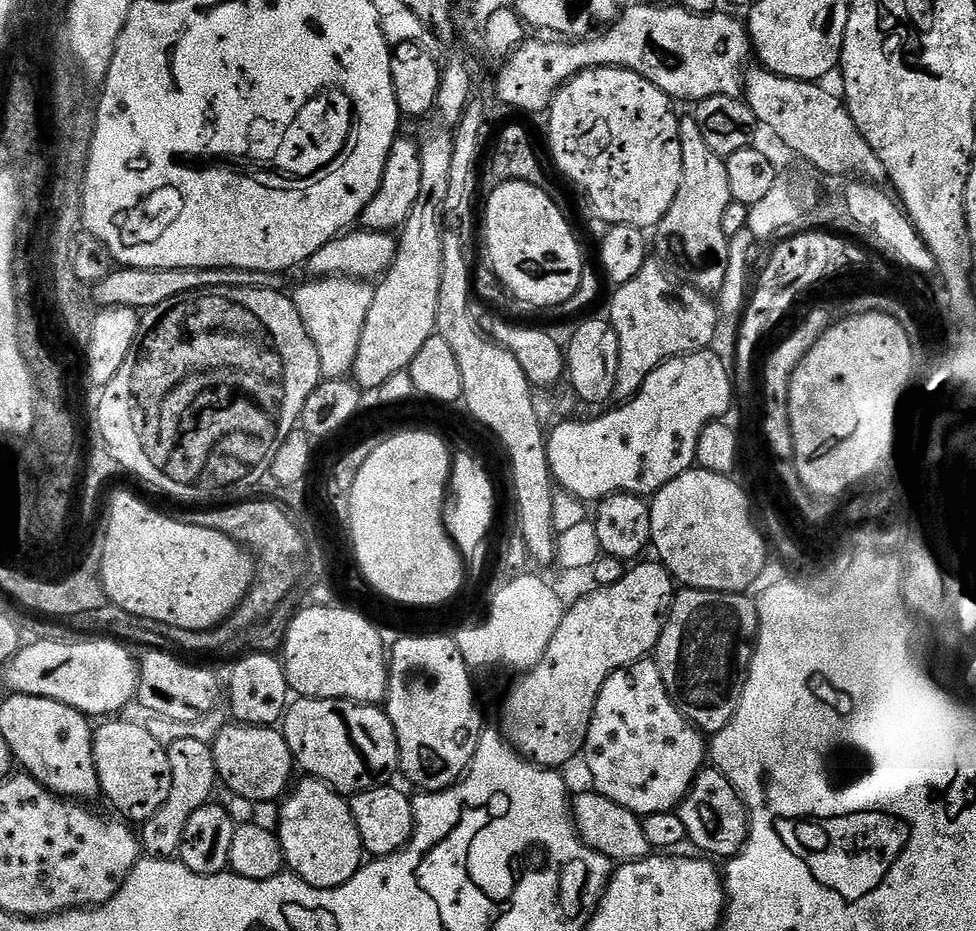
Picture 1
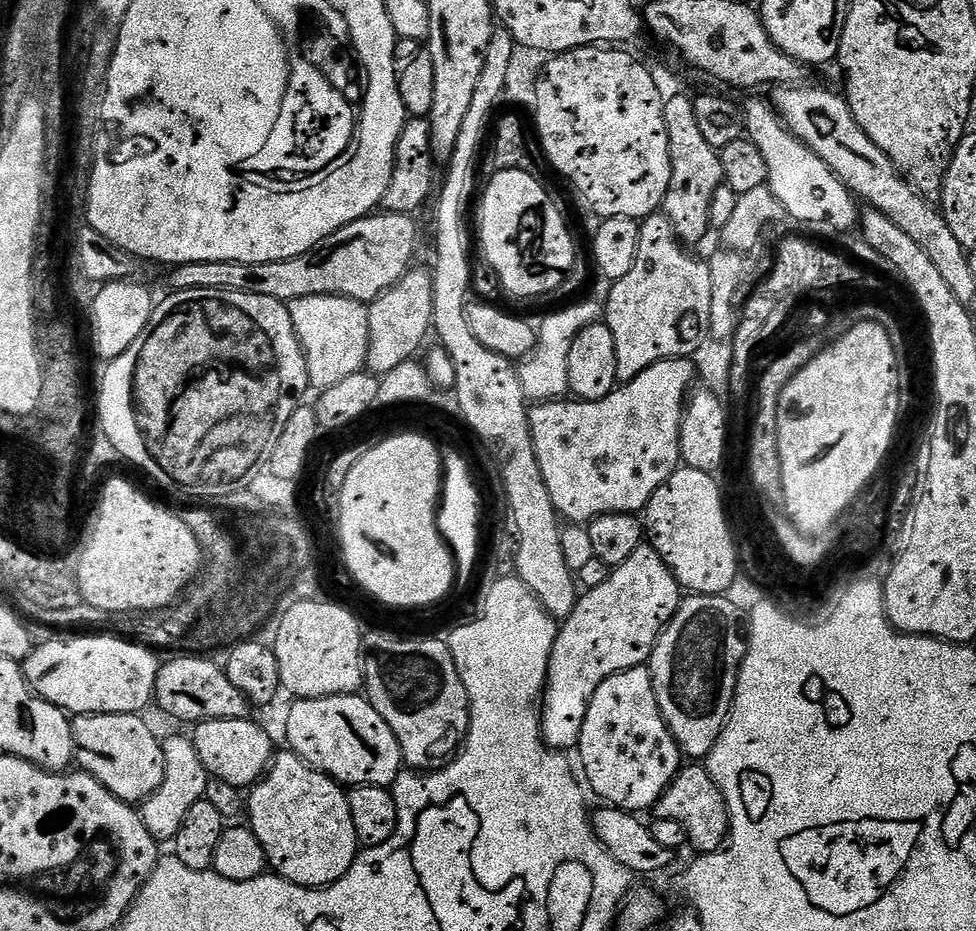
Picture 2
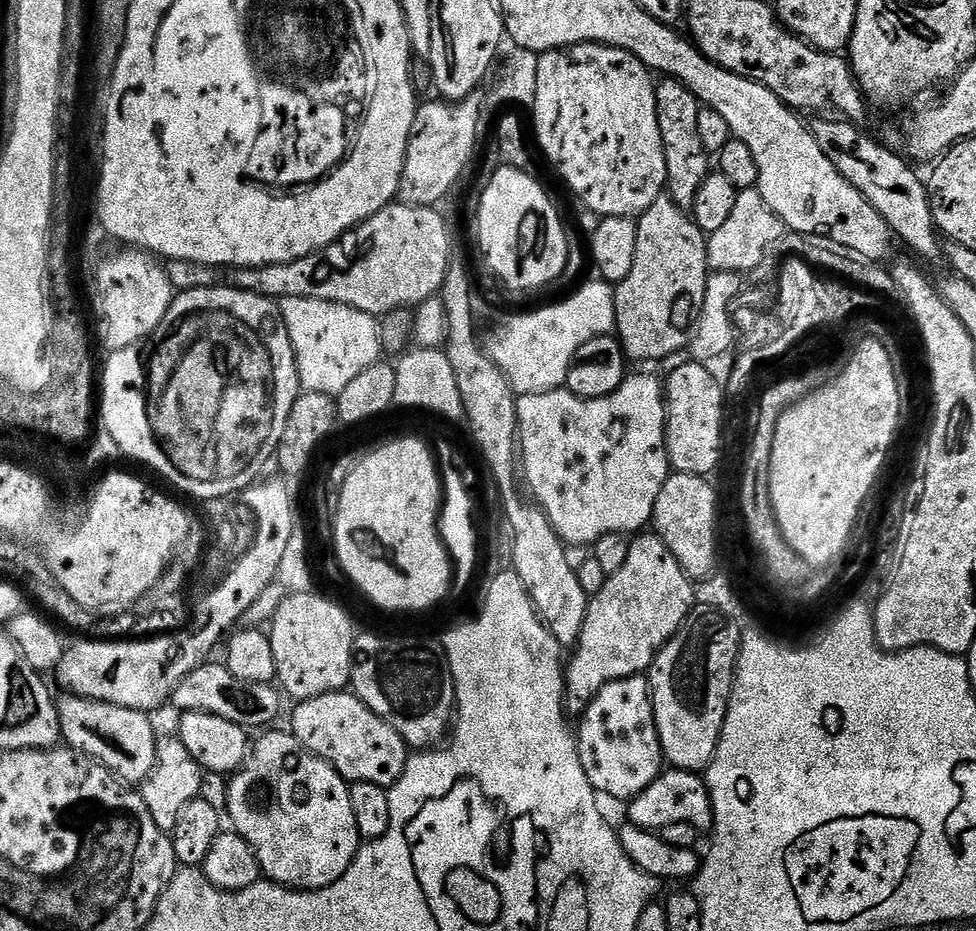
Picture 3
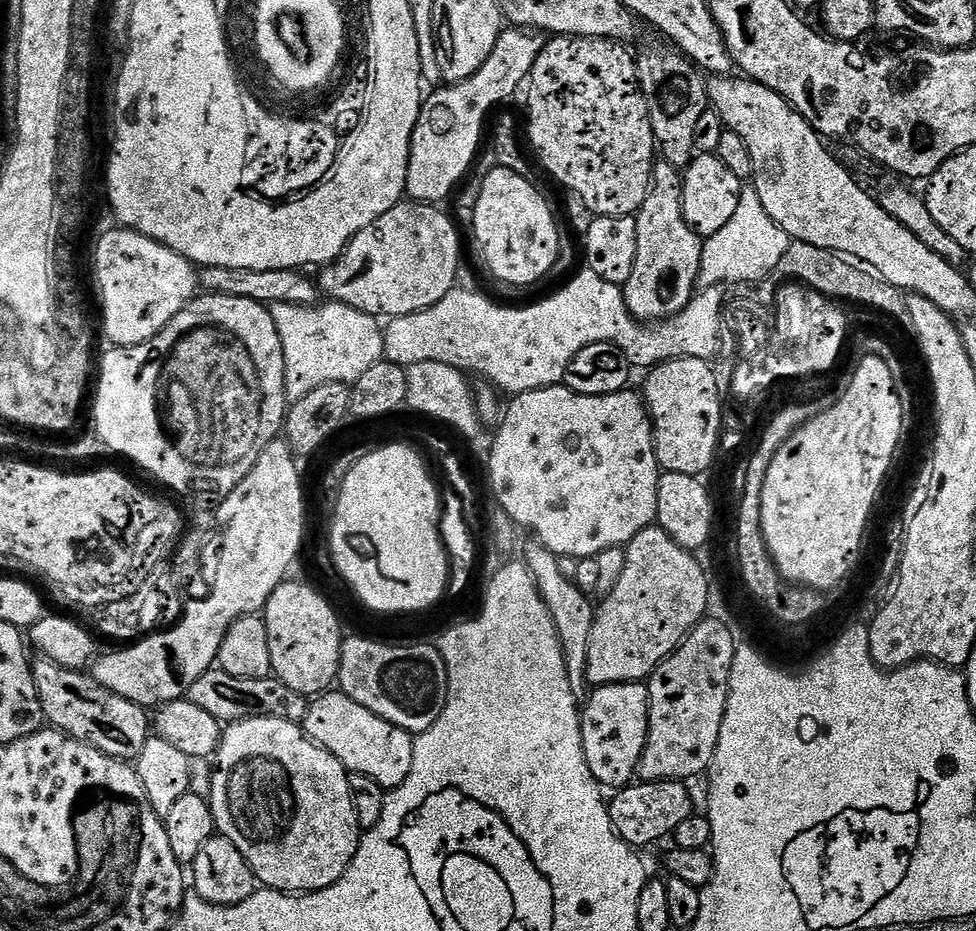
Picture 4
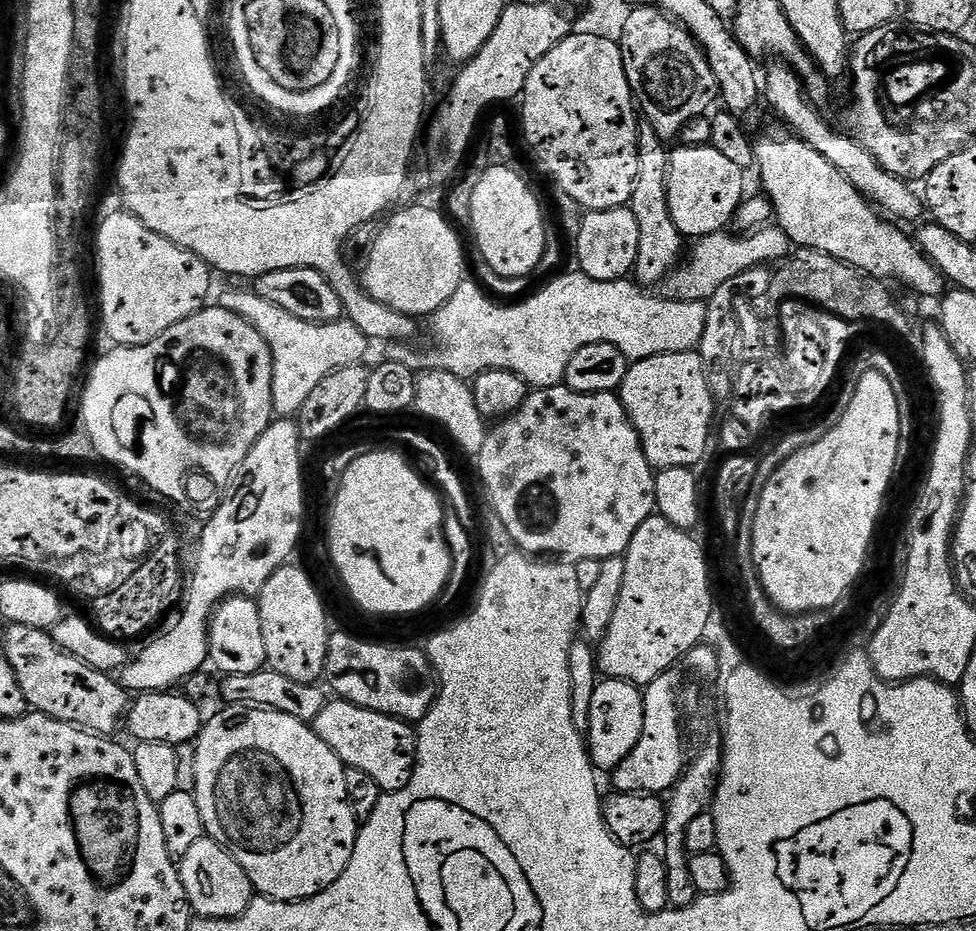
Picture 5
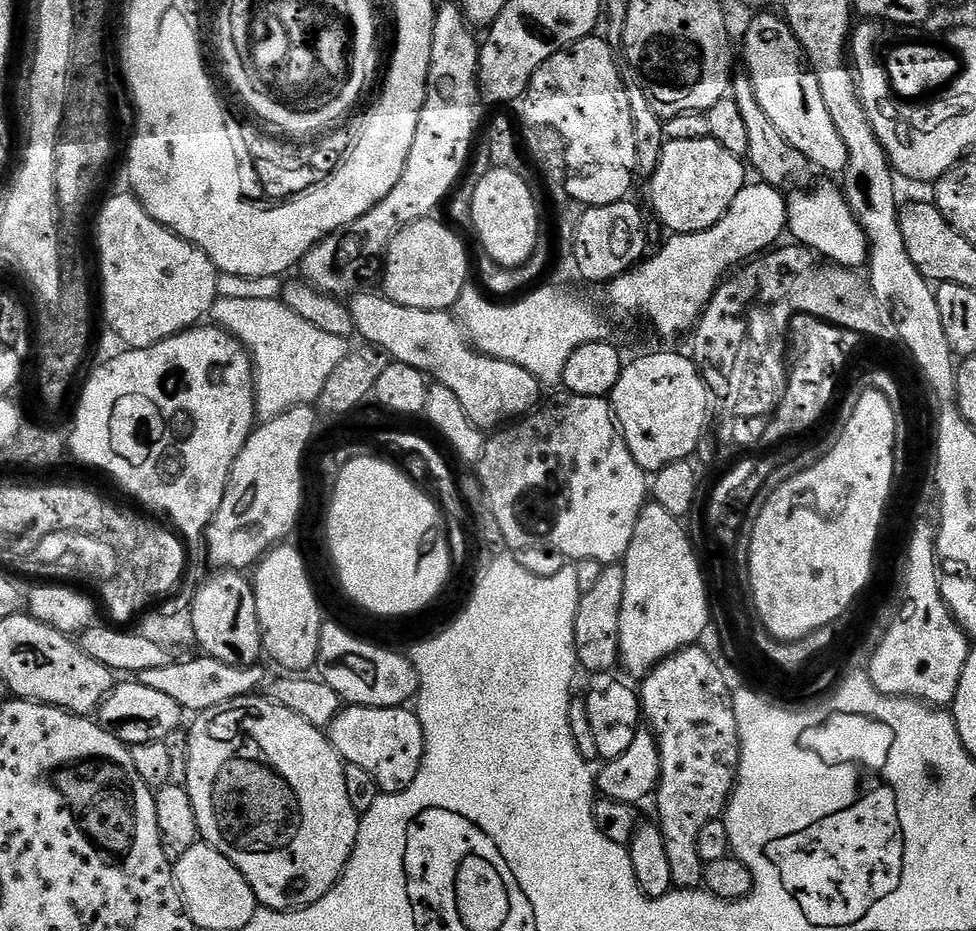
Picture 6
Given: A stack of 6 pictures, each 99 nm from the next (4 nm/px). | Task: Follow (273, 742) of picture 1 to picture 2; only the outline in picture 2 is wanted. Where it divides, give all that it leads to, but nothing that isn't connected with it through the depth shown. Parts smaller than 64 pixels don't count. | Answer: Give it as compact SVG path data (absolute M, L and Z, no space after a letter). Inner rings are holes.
M255 719L247 720L201 720L195 725L194 731L191 733L191 740L198 750L198 758L202 758L202 766L206 766L209 777L221 780L222 782L230 782L230 786L241 790L251 789L257 780L263 777L268 771L274 759L274 747L272 748L272 740L268 737L268 732L260 724L255 724Z

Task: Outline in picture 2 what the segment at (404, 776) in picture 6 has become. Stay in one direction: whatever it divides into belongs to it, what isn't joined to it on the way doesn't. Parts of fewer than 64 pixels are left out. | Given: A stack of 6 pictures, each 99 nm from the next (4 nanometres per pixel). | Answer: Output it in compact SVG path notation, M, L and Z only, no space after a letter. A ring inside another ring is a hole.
M360 694L297 699L288 712L287 747L312 768L325 772L341 786L388 788L402 771L404 755L394 730Z

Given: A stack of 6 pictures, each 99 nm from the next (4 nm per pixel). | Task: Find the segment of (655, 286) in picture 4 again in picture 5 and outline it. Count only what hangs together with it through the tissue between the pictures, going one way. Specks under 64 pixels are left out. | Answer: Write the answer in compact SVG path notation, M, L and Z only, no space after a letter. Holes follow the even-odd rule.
M644 122L640 125L638 146L638 178L632 195L631 210L638 218L638 258L634 269L635 283L641 286L657 286L672 275L681 263L686 237L674 226L668 205L668 167L670 166L669 145Z

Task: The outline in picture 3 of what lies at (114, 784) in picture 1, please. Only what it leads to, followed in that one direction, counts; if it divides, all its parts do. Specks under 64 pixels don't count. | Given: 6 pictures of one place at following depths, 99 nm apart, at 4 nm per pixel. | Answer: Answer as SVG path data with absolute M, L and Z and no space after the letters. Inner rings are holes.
M64 694L56 700L58 722L63 743L77 752L97 760L108 771L129 785L136 786L156 769L158 732L152 729L149 713L107 704L101 700L85 700L82 696Z

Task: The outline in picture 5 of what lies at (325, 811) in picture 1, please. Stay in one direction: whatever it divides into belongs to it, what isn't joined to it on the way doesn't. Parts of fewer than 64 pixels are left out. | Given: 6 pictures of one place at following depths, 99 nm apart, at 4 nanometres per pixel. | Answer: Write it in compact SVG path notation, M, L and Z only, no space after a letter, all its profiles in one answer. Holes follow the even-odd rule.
M224 706L221 712L216 712L212 717L203 721L200 735L196 737L196 790L195 798L198 810L202 814L204 831L207 839L217 840L223 844L232 857L246 870L253 889L259 895L270 900L305 900L322 890L326 886L334 886L338 878L342 878L342 870L350 862L350 854L354 854L358 821L346 794L346 774L344 763L336 757L334 750L318 738L315 727L303 724L298 718L290 718L290 714L276 712L272 708L253 708L251 706Z

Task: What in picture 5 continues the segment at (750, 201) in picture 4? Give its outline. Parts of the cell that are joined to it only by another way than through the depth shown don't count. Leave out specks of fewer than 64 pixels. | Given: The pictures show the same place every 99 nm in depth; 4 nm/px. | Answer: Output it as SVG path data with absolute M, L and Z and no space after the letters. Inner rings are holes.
M765 226L755 229L742 238L730 236L728 232L716 232L714 235L701 237L697 244L692 261L677 269L655 287L655 295L664 301L706 302L717 292L723 283L748 272L752 268L768 266L785 259L792 248L789 237L778 226Z

